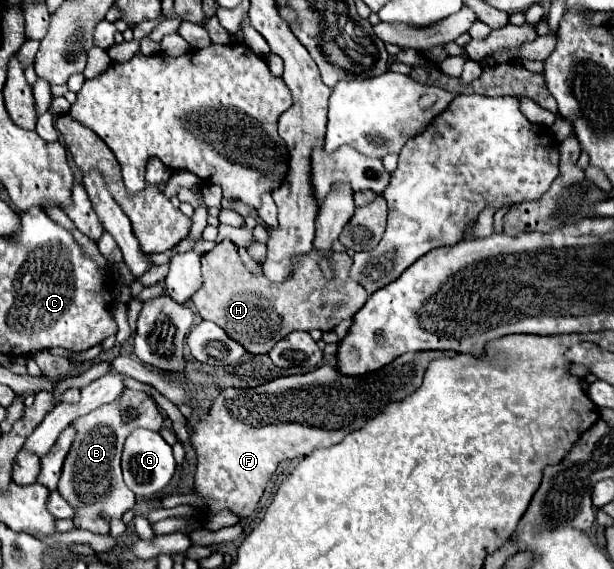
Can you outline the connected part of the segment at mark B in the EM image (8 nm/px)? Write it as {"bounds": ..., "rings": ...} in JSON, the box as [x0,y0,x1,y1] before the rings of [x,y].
{"bounds":[58,389,164,533],"rings":[[[126,389],[112,403],[96,407],[88,415],[82,415],[70,423],[76,431],[76,437],[62,467],[58,493],[76,509],[76,515],[72,519],[76,529],[86,529],[92,533],[110,533],[110,521],[122,519],[124,511],[134,507],[136,497],[122,481],[120,471],[122,445],[134,429],[144,427],[150,431],[160,431],[162,421],[164,417],[146,393]]]}

